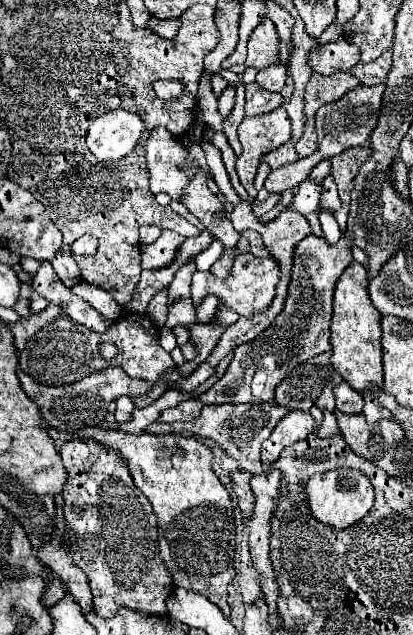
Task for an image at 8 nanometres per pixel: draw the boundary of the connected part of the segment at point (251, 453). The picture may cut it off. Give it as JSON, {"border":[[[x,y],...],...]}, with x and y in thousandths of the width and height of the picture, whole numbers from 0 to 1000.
{"border":[[[545,635],[530,639],[525,649],[511,649],[511,652],[492,652],[492,643],[487,643],[487,652],[462,661],[462,665],[419,665],[419,668],[390,668],[390,665],[375,665],[366,668],[356,677],[361,680],[380,680],[380,683],[395,683],[395,680],[433,680],[433,683],[467,683],[467,687],[487,687],[487,690],[511,690],[521,693],[554,718],[564,718],[569,724],[579,724],[584,731],[584,740],[598,740],[598,743],[613,743],[613,746],[637,746],[637,731],[627,724],[627,709],[632,709],[632,696],[642,690],[651,690],[656,677],[671,671],[671,665],[695,652],[700,646],[695,643],[680,643],[676,636],[632,636],[632,635]]]}

